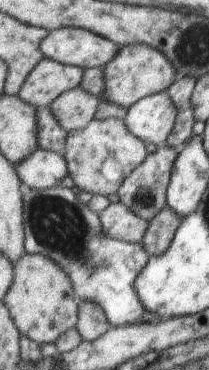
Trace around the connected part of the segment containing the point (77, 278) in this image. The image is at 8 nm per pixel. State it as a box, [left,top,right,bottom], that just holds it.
[23,186,157,327]

